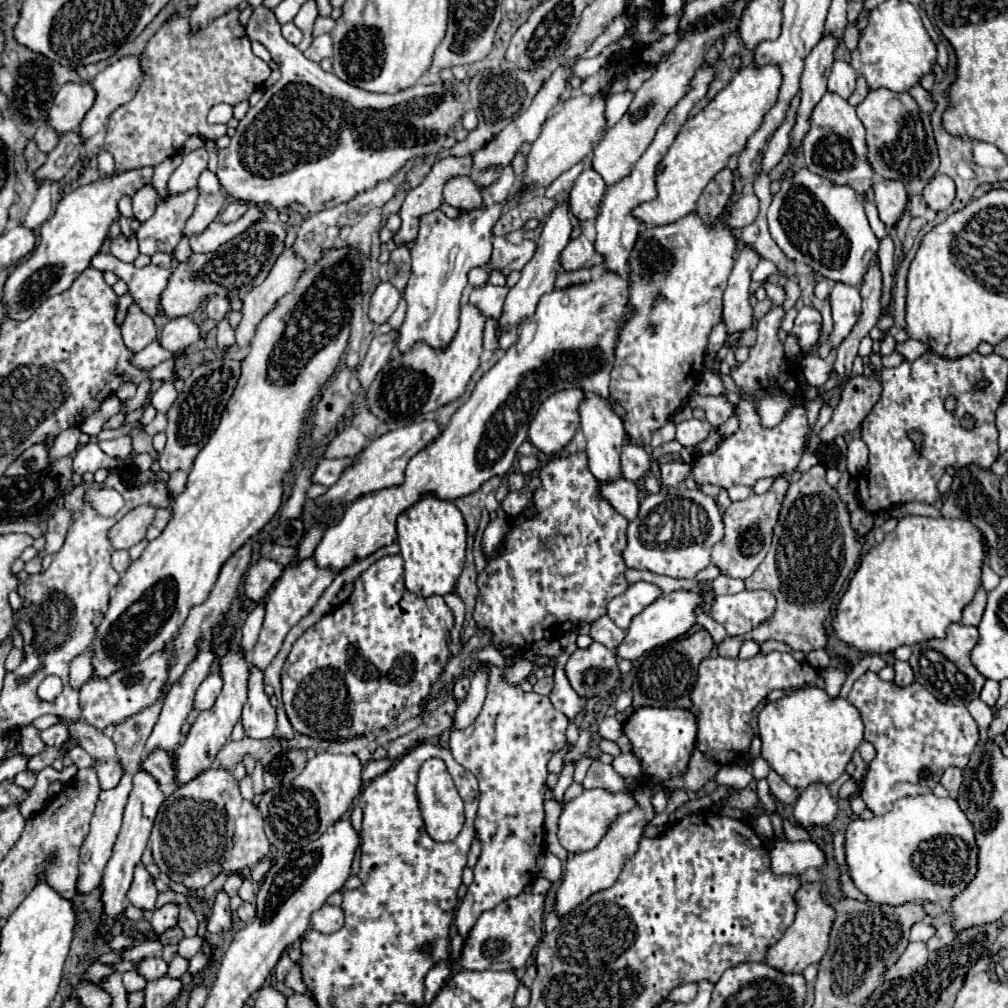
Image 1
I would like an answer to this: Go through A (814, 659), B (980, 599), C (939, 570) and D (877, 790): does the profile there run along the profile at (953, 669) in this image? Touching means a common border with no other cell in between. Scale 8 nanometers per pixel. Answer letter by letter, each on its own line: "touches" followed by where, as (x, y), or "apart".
A: apart
B: touches (967, 624)
C: touches (937, 638)
D: touches (936, 697)

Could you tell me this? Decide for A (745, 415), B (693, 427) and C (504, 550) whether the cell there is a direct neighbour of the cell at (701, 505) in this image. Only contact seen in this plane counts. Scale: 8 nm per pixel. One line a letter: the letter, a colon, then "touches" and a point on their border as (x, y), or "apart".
A: touches (672, 487)
B: apart
C: touches (625, 546)

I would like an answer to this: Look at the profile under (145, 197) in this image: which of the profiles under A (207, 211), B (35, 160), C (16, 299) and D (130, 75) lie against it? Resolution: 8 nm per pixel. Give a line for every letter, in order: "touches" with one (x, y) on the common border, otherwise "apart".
A: apart
B: apart
C: touches (139, 188)
D: apart

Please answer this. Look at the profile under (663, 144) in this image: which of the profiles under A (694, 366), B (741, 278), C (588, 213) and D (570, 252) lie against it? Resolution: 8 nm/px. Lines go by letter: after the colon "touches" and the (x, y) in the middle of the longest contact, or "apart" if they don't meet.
A: touches (632, 247)
B: apart
C: touches (601, 202)
D: touches (599, 253)

